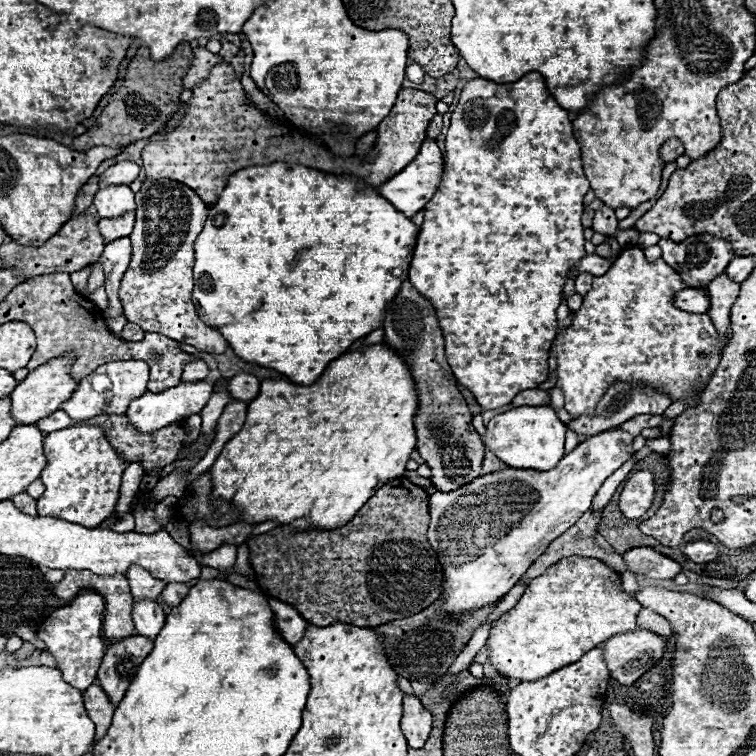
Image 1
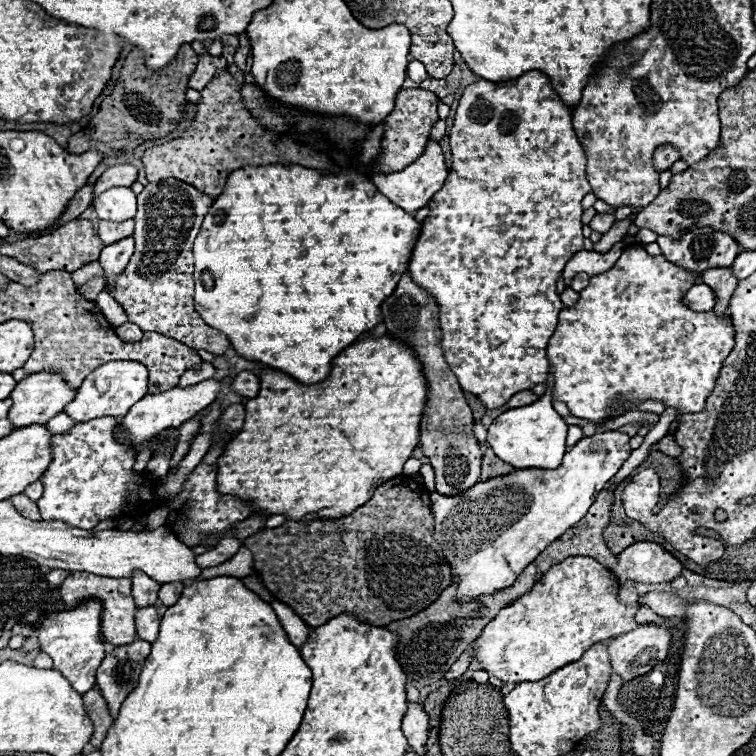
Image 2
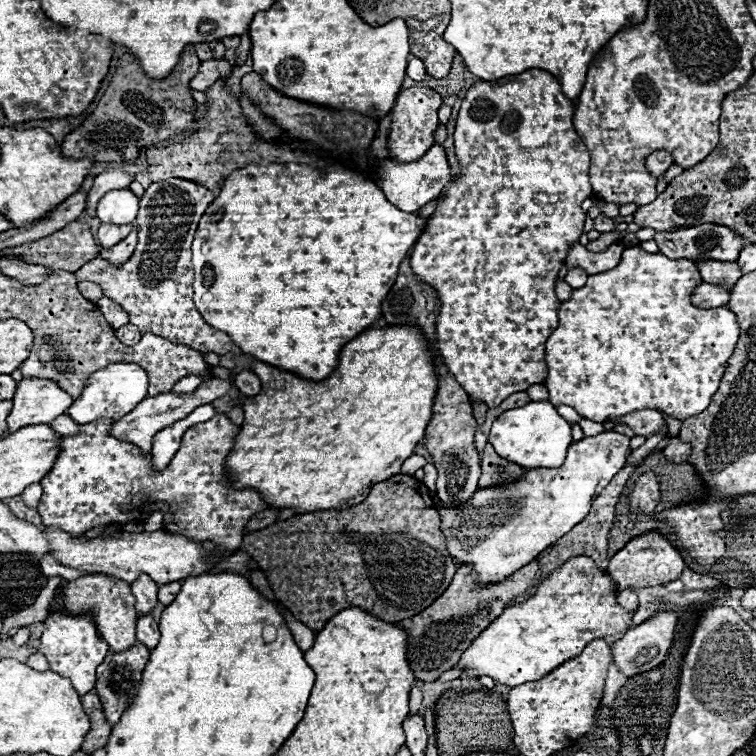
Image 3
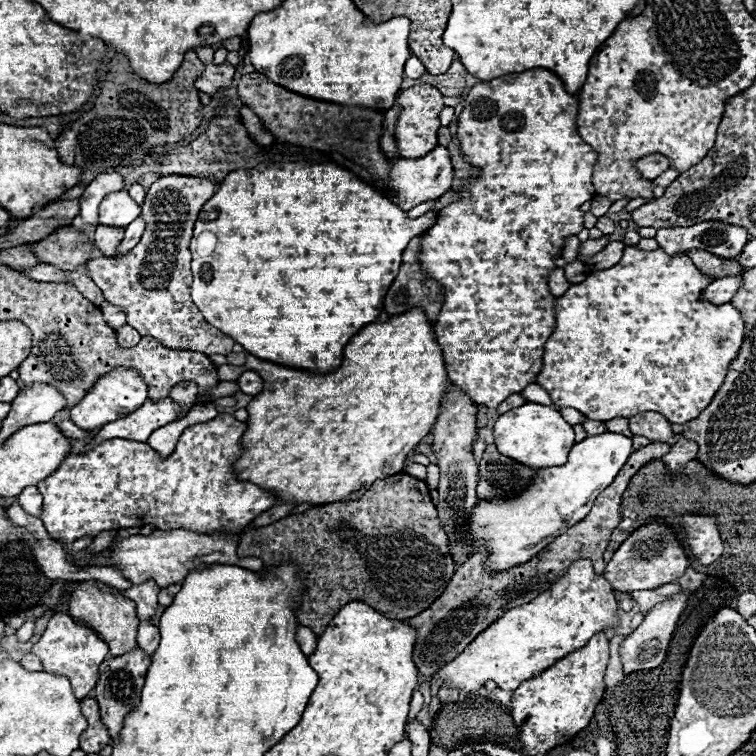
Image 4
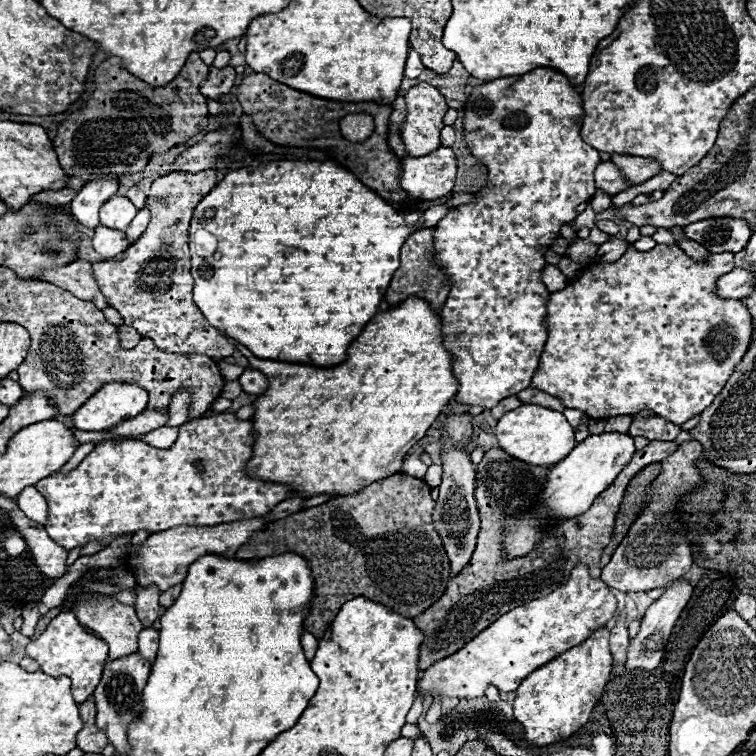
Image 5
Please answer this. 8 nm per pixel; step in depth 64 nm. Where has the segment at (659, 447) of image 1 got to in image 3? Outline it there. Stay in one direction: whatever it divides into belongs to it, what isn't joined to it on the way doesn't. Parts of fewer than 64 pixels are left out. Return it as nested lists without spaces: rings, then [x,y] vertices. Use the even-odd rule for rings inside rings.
[[[670,438],[668,440],[668,446],[662,452],[664,452],[664,456],[668,460],[680,464],[680,462],[686,462],[686,458],[690,456],[690,446],[684,444],[684,442],[680,442],[678,438]]]

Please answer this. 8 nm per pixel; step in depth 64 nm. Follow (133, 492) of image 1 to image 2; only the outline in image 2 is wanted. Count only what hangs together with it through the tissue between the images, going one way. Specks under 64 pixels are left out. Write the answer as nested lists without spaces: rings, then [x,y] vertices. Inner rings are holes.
[[[204,380],[204,382],[198,382],[190,388],[172,388],[172,390],[166,390],[162,394],[146,394],[142,400],[138,400],[138,404],[134,404],[130,408],[130,412],[122,418],[122,428],[124,432],[134,440],[134,444],[142,450],[138,452],[136,456],[136,464],[134,464],[134,472],[144,472],[146,470],[146,464],[150,460],[150,450],[146,448],[146,440],[154,434],[160,434],[162,430],[166,428],[178,428],[182,422],[186,422],[188,418],[192,418],[196,412],[204,410],[206,406],[210,406],[214,402],[214,398],[218,396],[218,390],[220,390],[220,382],[216,380]]]

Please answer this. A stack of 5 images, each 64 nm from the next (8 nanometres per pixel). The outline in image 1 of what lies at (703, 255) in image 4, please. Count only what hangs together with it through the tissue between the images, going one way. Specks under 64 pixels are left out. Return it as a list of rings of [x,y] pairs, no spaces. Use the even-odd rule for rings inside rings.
[[[726,274],[714,278],[708,286],[710,294],[708,316],[714,320],[714,326],[718,328],[720,336],[730,336],[730,308],[738,298],[738,292],[740,284],[732,282]]]

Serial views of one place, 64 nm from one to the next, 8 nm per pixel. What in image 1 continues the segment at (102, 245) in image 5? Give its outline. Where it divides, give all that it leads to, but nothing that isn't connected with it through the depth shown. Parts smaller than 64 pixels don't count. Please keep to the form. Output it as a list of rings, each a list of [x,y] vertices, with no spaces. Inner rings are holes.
[[[128,212],[126,216],[120,216],[118,220],[100,220],[100,232],[104,236],[104,240],[116,240],[116,238],[124,238],[130,236],[132,228],[134,228],[134,212]]]

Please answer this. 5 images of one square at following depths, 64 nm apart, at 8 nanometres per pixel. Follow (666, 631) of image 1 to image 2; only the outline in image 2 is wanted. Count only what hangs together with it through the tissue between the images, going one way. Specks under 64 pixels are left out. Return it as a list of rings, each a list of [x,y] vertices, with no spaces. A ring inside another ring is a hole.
[[[640,606],[640,610],[636,612],[636,622],[638,624],[666,624],[664,618],[654,614],[648,606]]]

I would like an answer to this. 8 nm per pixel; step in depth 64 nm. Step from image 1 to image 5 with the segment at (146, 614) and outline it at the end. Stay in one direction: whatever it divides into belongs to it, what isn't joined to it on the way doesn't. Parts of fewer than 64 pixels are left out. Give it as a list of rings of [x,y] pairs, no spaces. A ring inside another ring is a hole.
[[[154,626],[144,628],[138,636],[138,652],[146,658],[146,660],[154,660],[156,652],[158,652],[158,630]]]

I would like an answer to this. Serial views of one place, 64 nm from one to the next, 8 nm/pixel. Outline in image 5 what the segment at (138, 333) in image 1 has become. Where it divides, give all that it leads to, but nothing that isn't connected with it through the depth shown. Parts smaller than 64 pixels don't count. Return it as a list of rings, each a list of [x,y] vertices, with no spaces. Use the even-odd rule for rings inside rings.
[[[128,326],[120,328],[120,346],[122,348],[134,348],[140,340],[142,340],[142,336],[134,328],[128,328]]]

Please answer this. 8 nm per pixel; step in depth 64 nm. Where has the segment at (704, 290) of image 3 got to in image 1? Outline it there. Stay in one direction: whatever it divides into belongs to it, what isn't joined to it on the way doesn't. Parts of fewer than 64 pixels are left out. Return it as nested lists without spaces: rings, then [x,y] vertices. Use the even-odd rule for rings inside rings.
[[[684,288],[682,292],[674,294],[674,304],[676,308],[682,308],[686,312],[694,312],[694,314],[702,314],[708,310],[710,306],[710,298],[704,290],[698,288]]]

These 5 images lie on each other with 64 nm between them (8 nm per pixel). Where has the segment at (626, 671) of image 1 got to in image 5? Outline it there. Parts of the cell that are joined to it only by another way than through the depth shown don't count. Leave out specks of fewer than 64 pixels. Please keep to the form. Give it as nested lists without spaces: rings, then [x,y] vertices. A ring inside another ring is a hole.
[[[676,580],[672,586],[666,588],[666,592],[646,610],[646,616],[642,618],[642,626],[640,626],[640,632],[636,634],[636,638],[630,640],[628,644],[628,650],[626,650],[626,668],[632,670],[632,668],[642,668],[642,670],[654,670],[660,662],[662,662],[662,656],[664,656],[664,646],[672,634],[672,628],[676,624],[676,620],[680,618],[684,606],[688,604],[690,596],[692,596],[692,586],[686,584],[686,582],[680,582]]]

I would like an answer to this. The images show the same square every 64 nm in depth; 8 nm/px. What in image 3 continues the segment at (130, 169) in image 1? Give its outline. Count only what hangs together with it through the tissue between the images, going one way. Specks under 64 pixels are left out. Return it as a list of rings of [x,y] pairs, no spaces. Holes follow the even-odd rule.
[[[118,168],[98,174],[96,180],[94,180],[94,186],[92,186],[90,192],[88,192],[86,212],[88,212],[90,216],[94,216],[94,214],[96,214],[96,204],[98,204],[98,200],[102,198],[102,194],[106,194],[106,192],[110,192],[110,190],[114,190],[114,188],[116,188],[116,190],[118,190],[118,188],[128,188],[130,182],[132,182],[130,174],[124,172],[124,170],[118,170]]]

